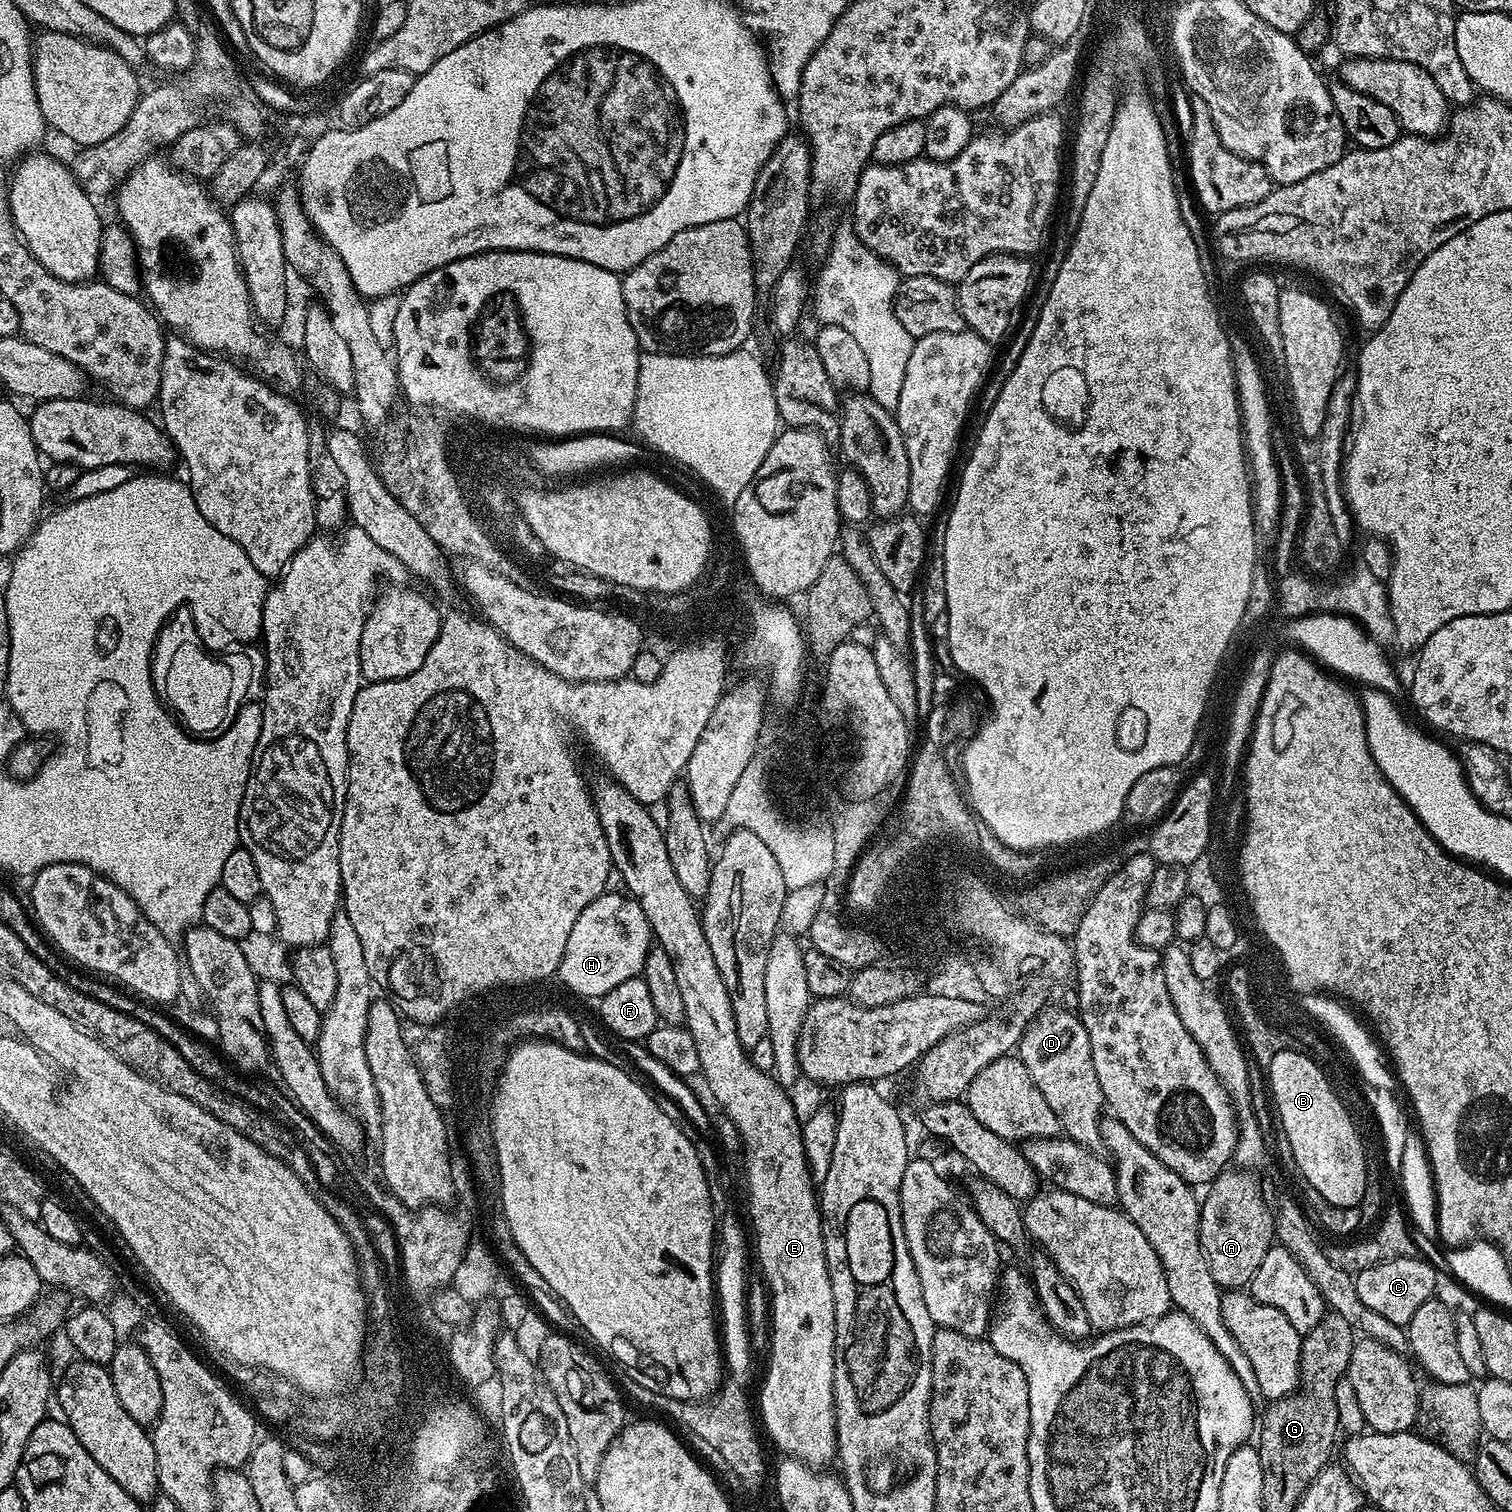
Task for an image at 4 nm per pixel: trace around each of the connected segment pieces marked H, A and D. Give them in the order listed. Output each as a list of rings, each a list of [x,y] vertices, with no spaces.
[[[605,891],[604,895],[590,902],[590,906],[582,910],[582,914],[578,914],[578,922],[574,922],[570,938],[566,938],[566,950],[562,954],[558,980],[580,996],[605,996],[610,990],[614,990],[614,986],[622,986],[622,982],[637,979],[643,973],[648,952],[653,947],[652,927],[640,903],[627,894]]]
[[[1225,1170],[1207,1185],[1208,1192],[1199,1201],[1200,1206],[1200,1244],[1209,1264],[1210,1274],[1221,1290],[1240,1290],[1251,1285],[1258,1266],[1262,1266],[1262,1258],[1266,1258],[1268,1249],[1274,1244],[1274,1212],[1268,1209],[1260,1188],[1247,1176],[1247,1171]]]
[[[1075,1011],[1041,1012],[1025,1030],[1018,1045],[1018,1058],[1026,1066],[1030,1078],[1034,1078],[1034,1086],[1038,1086],[1050,1110],[1054,1110],[1061,1133],[1083,1148],[1099,1149],[1102,1144],[1100,1122],[1106,1105],[1102,1086],[1098,1086],[1098,1074],[1094,1074],[1090,1034],[1086,1034],[1086,1026],[1082,1026],[1079,1015]]]

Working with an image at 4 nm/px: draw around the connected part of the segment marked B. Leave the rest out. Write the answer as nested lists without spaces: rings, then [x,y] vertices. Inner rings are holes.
[[[1283,1055],[1277,1056],[1276,1062],[1268,1066],[1266,1075],[1268,1084],[1272,1087],[1272,1100],[1276,1103],[1277,1114],[1280,1115],[1280,1124],[1284,1127],[1283,1139],[1292,1152],[1293,1162],[1300,1175],[1334,1206],[1359,1208],[1370,1179],[1370,1160],[1358,1145],[1351,1125],[1336,1103],[1335,1096],[1329,1092],[1324,1080],[1321,1080],[1320,1072],[1300,1056]]]

